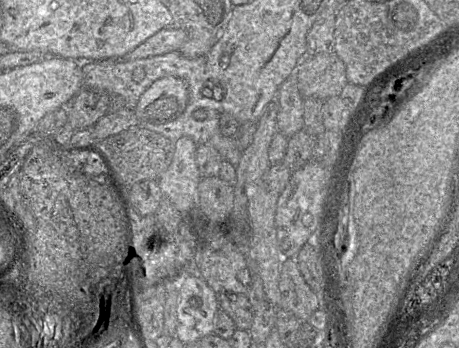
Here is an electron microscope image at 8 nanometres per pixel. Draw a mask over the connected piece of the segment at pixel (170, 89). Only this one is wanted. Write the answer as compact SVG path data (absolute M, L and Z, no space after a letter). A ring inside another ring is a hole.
M166 76L154 81L140 96L135 114L141 122L162 124L176 119L186 108L188 88L183 80Z

